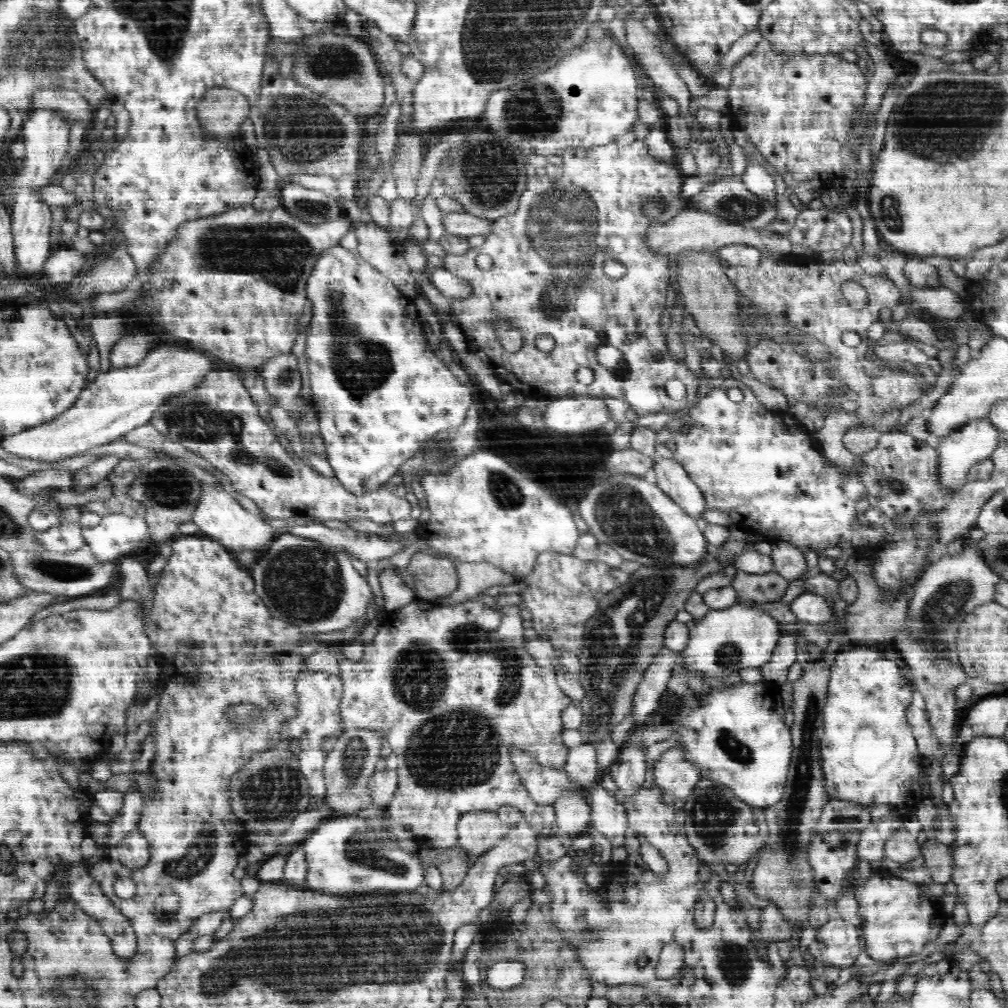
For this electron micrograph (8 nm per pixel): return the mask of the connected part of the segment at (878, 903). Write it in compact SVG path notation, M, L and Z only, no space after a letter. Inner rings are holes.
M871 872L869 877L862 877L858 875L858 878L853 884L854 898L857 902L858 916L863 918L861 920L861 934L862 940L866 945L866 954L872 958L872 960L900 960L905 956L912 956L913 954L920 953L929 942L934 942L940 934L940 930L944 926L949 916L942 907L941 897L932 895L928 889L922 891L919 889L919 885L911 883L906 879L900 879L899 877L882 878L882 876Z

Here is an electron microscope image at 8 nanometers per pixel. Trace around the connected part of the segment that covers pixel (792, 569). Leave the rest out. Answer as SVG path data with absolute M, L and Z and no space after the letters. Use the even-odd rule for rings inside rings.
M784 540L773 542L772 546L771 558L775 573L790 582L806 573L806 560L800 549Z

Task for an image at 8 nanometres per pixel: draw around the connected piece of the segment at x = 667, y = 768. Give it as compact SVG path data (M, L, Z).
M671 747L654 762L654 782L662 793L674 796L676 800L687 800L701 778L699 768L683 760L683 748Z

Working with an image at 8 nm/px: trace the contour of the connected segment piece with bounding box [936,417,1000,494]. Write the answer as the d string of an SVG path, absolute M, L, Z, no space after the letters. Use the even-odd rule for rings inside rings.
M988 417L966 422L956 432L947 433L946 436L937 438L938 449L938 483L952 494L969 479L971 468L978 462L990 459L999 436L998 429L992 425Z

